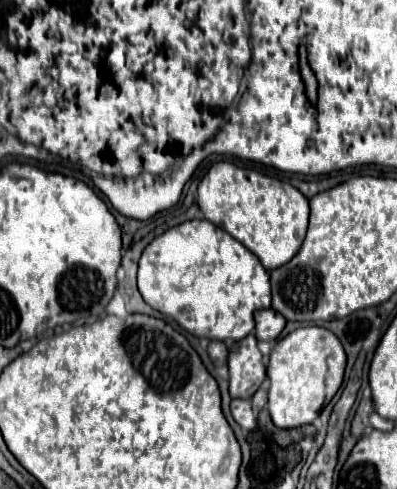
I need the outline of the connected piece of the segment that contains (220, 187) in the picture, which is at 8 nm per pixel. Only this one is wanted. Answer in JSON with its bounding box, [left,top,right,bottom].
[198,161,308,271]

